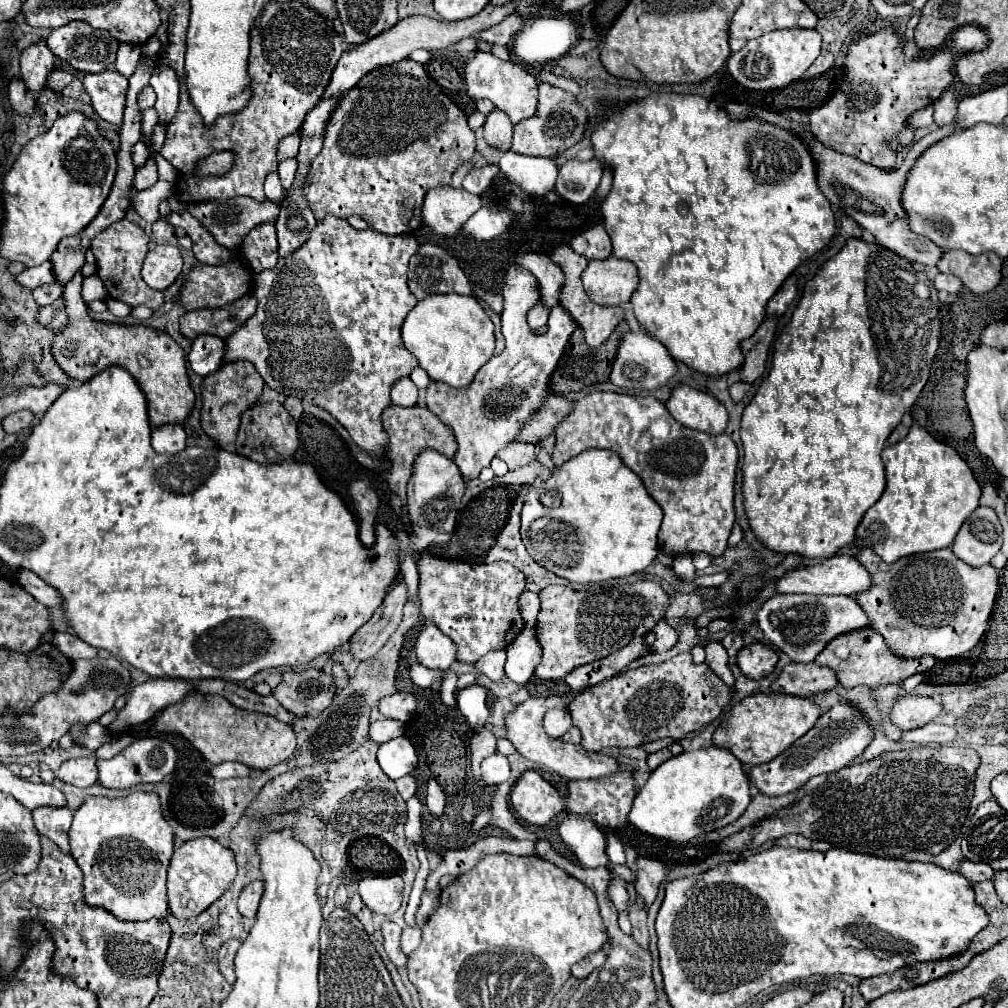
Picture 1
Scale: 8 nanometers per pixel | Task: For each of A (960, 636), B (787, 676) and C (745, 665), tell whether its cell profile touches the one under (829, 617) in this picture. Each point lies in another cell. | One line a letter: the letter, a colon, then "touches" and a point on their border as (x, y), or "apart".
A: touches (862, 610)
B: touches (802, 662)
C: touches (770, 644)

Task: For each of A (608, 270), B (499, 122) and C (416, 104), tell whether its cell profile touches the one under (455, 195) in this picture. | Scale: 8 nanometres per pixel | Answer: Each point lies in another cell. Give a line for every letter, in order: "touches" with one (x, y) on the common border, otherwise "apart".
A: apart
B: apart
C: touches (424, 200)

